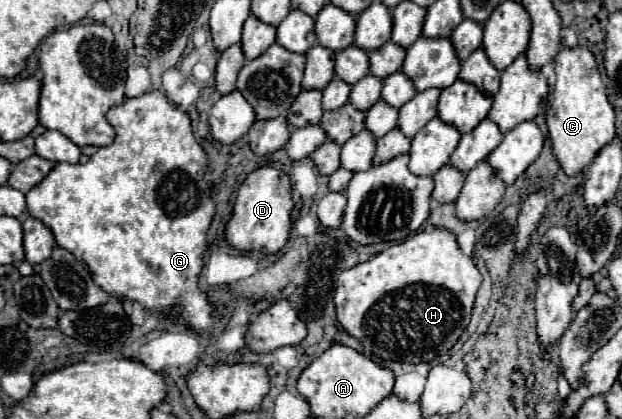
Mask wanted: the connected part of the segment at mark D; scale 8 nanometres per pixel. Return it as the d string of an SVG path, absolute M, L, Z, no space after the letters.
M260 167L252 171L240 185L232 217L226 223L228 245L238 251L260 251L264 255L278 253L290 237L292 207L292 187L286 173L274 167Z

